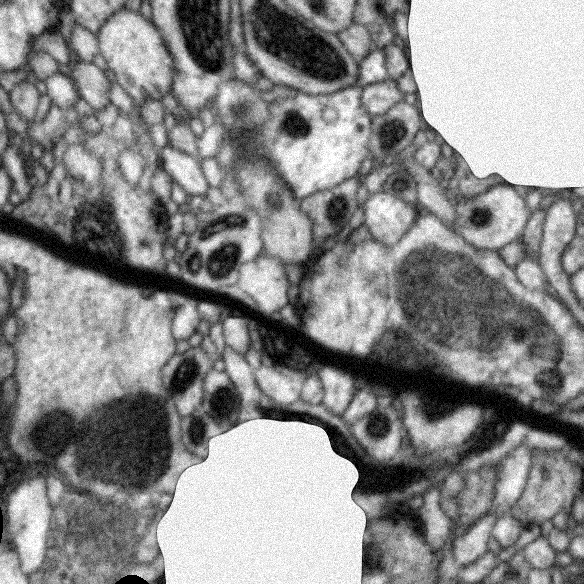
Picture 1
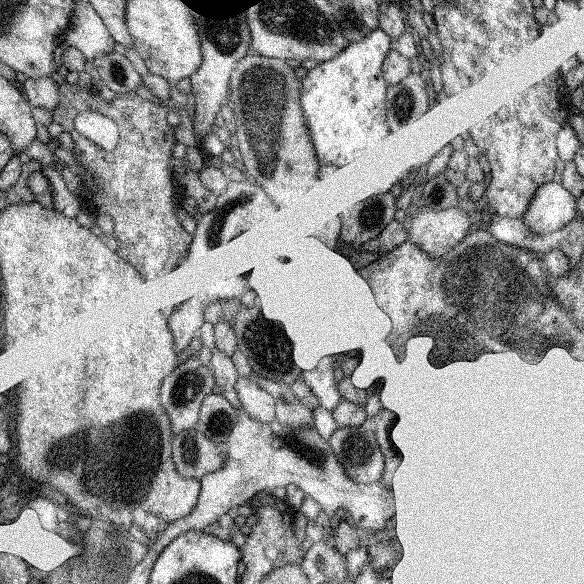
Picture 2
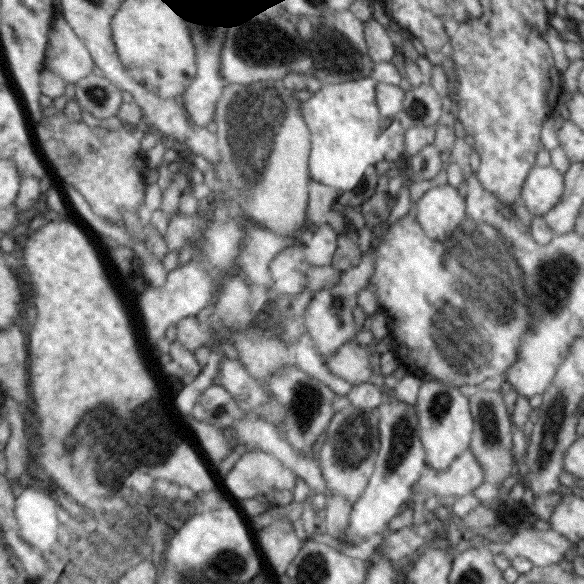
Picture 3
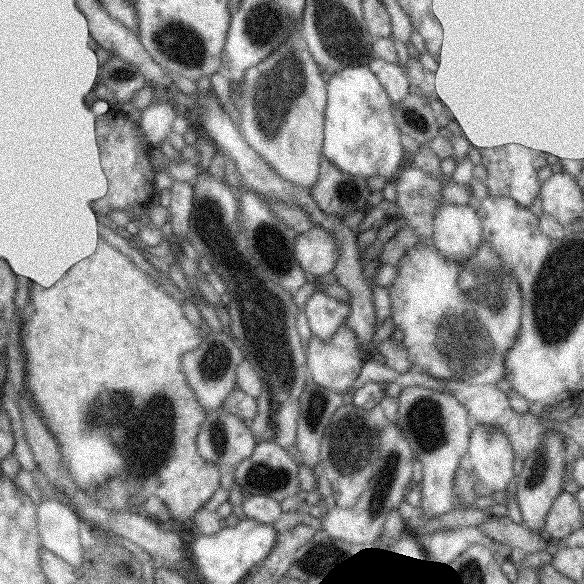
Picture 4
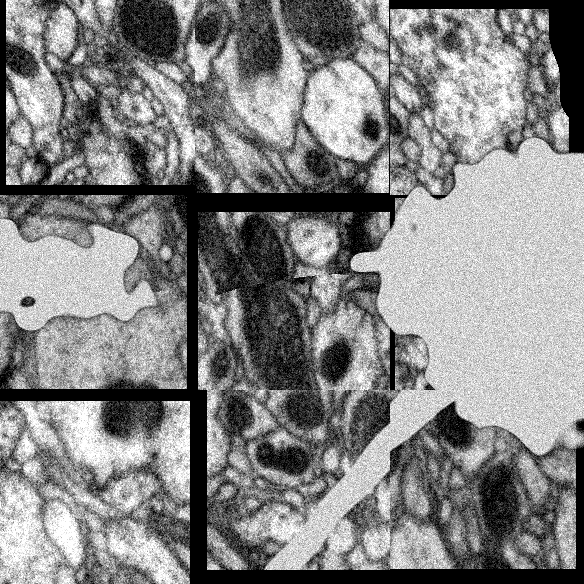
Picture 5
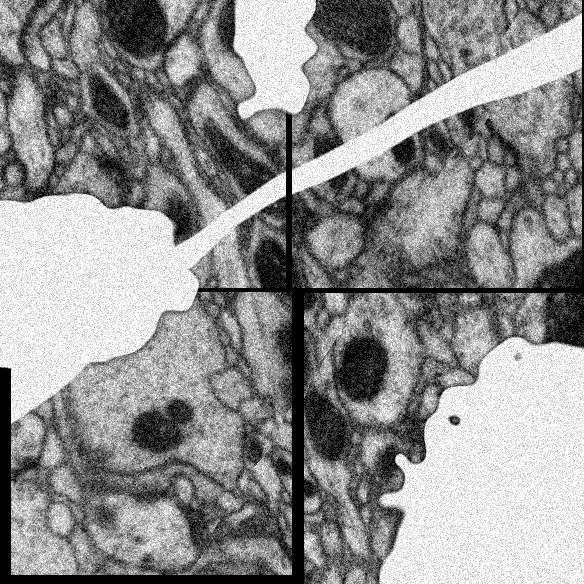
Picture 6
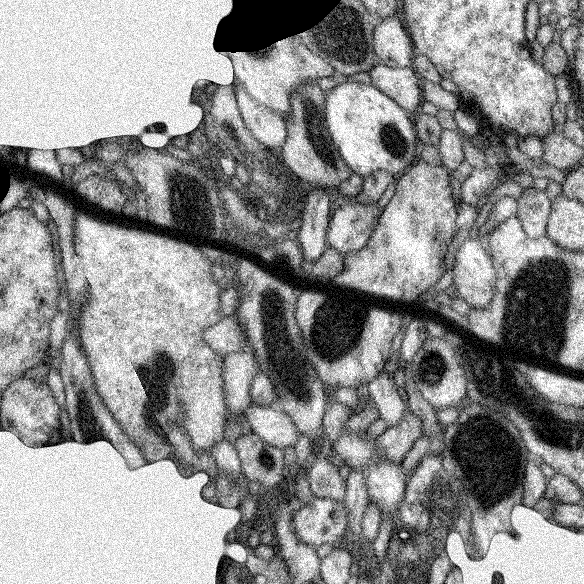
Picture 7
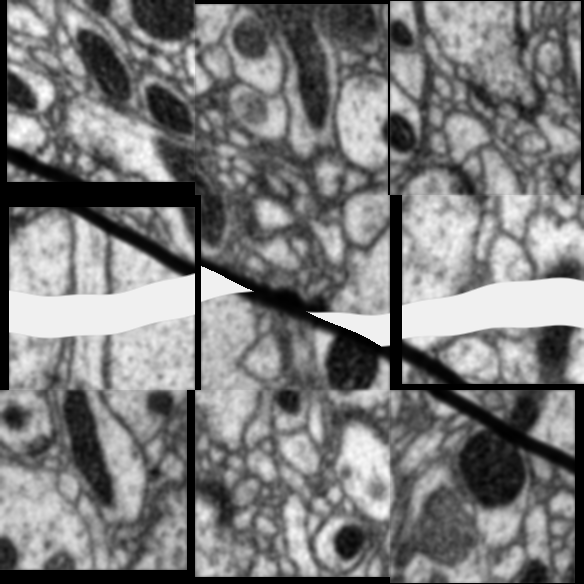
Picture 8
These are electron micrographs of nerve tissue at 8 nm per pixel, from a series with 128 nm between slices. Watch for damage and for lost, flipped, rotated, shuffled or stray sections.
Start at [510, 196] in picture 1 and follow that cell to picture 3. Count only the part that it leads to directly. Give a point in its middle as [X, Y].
[544, 187]

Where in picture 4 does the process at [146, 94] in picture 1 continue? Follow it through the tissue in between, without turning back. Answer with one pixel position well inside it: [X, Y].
[187, 8]

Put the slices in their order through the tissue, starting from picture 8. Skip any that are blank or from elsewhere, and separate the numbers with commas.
8, 7, 6, 5, 4, 3, 2, 1

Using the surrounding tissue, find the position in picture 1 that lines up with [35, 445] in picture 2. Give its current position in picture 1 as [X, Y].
[47, 416]

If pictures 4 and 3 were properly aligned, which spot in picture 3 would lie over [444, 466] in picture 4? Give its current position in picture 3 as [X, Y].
[449, 470]

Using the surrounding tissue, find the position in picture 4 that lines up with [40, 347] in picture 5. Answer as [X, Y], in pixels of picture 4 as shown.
[44, 351]

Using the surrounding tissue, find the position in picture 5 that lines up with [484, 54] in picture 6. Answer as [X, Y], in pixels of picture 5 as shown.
[467, 70]

